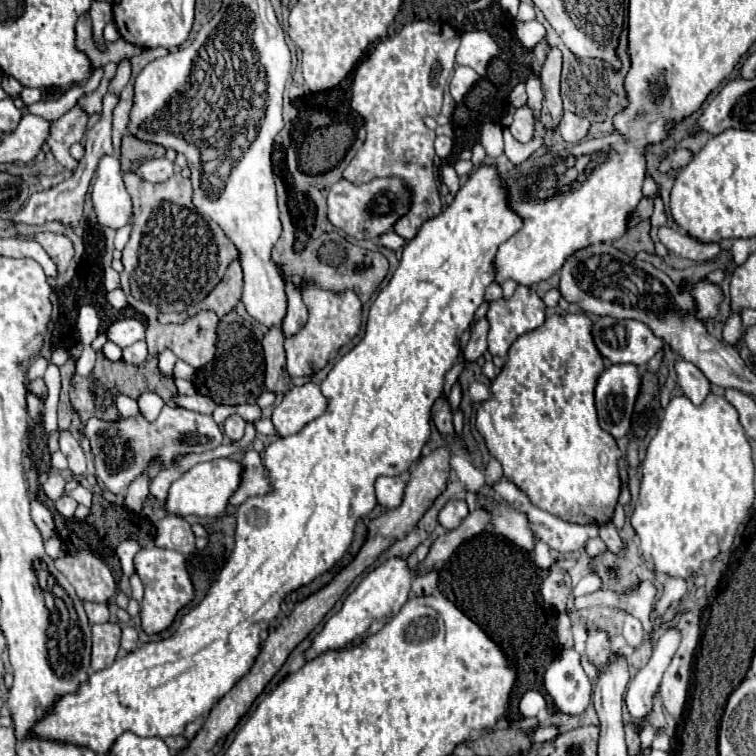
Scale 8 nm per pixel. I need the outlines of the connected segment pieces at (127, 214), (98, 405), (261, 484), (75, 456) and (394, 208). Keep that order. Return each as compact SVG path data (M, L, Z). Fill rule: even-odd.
M103 155L93 185L93 205L97 221L103 227L121 229L131 219L131 197L123 185L123 173L117 155Z
M99 349L97 351L97 363L95 363L95 369L89 377L73 377L71 379L71 405L73 409L77 411L77 415L83 419L83 417L101 417L101 419L117 419L119 413L115 409L115 397L119 393L125 393L133 399L137 399L143 391L155 391L159 393L167 405L173 405L169 399L171 395L177 393L175 385L173 385L173 379L171 377L161 377L159 369L157 369L157 363L155 363L155 371L147 371L147 367L137 367L137 365L131 365L131 363L125 363L125 361L109 361L103 351Z
M247 449L241 459L241 465L243 465L243 473L241 473L239 489L229 499L229 505L233 507L239 507L247 497L265 495L269 491L269 479L265 477L265 469L257 451Z
M59 429L59 449L69 459L69 469L73 473L85 473L85 453L79 445L79 441L71 435L71 431Z
M377 177L363 185L339 179L329 191L329 221L355 239L375 239L391 231L411 207L411 189L399 177Z

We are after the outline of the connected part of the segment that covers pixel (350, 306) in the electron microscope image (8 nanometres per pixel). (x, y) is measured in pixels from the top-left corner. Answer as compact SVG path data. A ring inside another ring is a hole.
M313 281L303 287L303 303L309 309L309 319L295 335L285 339L287 371L291 377L311 377L321 371L343 345L351 343L361 329L361 301L353 291L327 291Z

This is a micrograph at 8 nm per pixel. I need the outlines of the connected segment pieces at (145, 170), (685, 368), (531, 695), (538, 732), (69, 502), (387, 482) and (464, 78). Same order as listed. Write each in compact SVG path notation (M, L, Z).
M165 157L147 159L137 167L137 175L143 177L145 181L161 183L161 181L167 181L173 175L173 163L169 159L165 159Z
M681 359L675 363L675 373L679 379L679 385L683 389L683 393L695 403L699 405L701 401L705 401L705 397L711 393L711 385L707 381L707 377L689 361Z
M527 691L519 703L519 711L523 713L523 717L537 717L537 713L545 707L547 707L545 697L537 691Z
M547 725L547 727L537 727L529 733L531 741L533 743L545 743L545 741L551 741L557 737L557 725Z
M61 497L61 499L57 499L55 501L55 509L63 515L63 517L73 517L73 513L75 513L75 509L77 509L77 501L75 499L71 499L71 497Z
M379 477L375 483L377 503L387 509L399 507L403 501L403 489L405 483L401 481L401 477Z
M457 65L455 71L453 71L453 77L451 77L451 83L449 83L449 93L451 97L455 99L455 103L459 105L465 97L465 93L471 89L471 85L477 81L477 73L469 67L463 67L463 65Z

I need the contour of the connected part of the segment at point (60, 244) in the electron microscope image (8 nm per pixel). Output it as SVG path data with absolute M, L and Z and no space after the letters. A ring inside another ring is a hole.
M41 233L41 235L35 235L35 239L49 253L53 263L57 265L57 271L65 273L65 269L69 267L71 259L73 259L73 243L71 243L71 239L67 235L61 235L61 233Z

